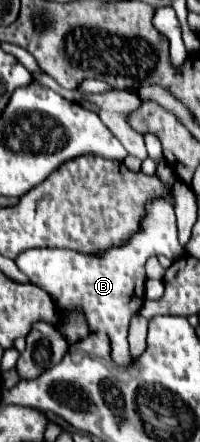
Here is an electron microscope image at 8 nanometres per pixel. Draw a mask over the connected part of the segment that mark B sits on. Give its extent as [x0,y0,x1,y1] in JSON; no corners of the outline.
[16,199,184,367]

